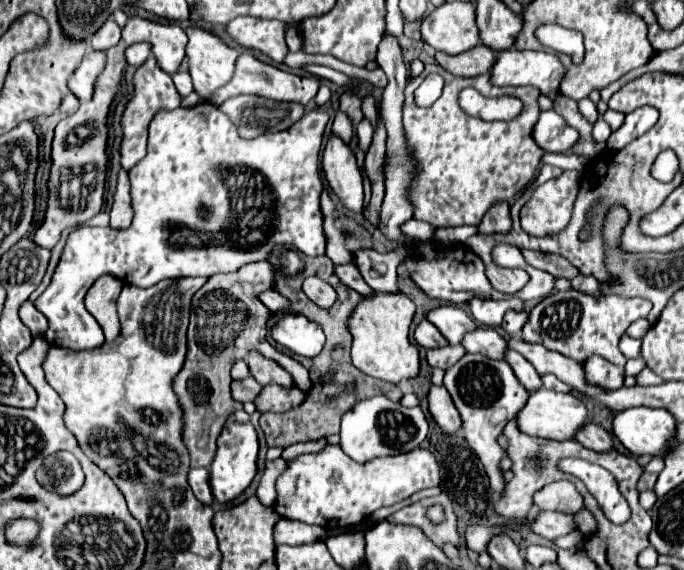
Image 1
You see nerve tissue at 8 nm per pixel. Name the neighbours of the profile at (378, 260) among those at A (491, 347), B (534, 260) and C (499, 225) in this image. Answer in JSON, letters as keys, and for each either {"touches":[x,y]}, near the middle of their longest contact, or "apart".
{"A":"apart","B":"apart","C":"apart"}

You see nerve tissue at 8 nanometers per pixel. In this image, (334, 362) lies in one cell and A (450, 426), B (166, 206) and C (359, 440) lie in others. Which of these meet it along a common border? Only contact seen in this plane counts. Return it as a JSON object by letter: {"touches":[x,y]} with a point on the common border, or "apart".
{"A":"apart","B":{"touches":[311,256]},"C":{"touches":[366,399]}}

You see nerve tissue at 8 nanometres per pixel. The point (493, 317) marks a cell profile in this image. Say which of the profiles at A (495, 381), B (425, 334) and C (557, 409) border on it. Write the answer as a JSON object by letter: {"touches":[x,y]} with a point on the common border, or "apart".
{"A":"apart","B":"apart","C":"apart"}

